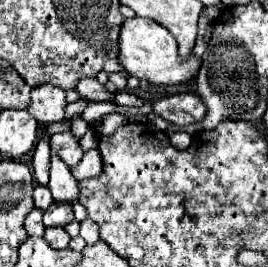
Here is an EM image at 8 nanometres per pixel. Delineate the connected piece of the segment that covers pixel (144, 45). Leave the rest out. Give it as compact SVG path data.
M127 18L119 30L119 52L117 60L123 66L123 70L129 76L135 76L139 80L147 80L151 84L159 86L171 86L171 84L181 84L189 82L193 74L197 74L199 60L191 56L189 60L181 60L177 54L177 42L165 30L161 24L149 20L149 18Z

